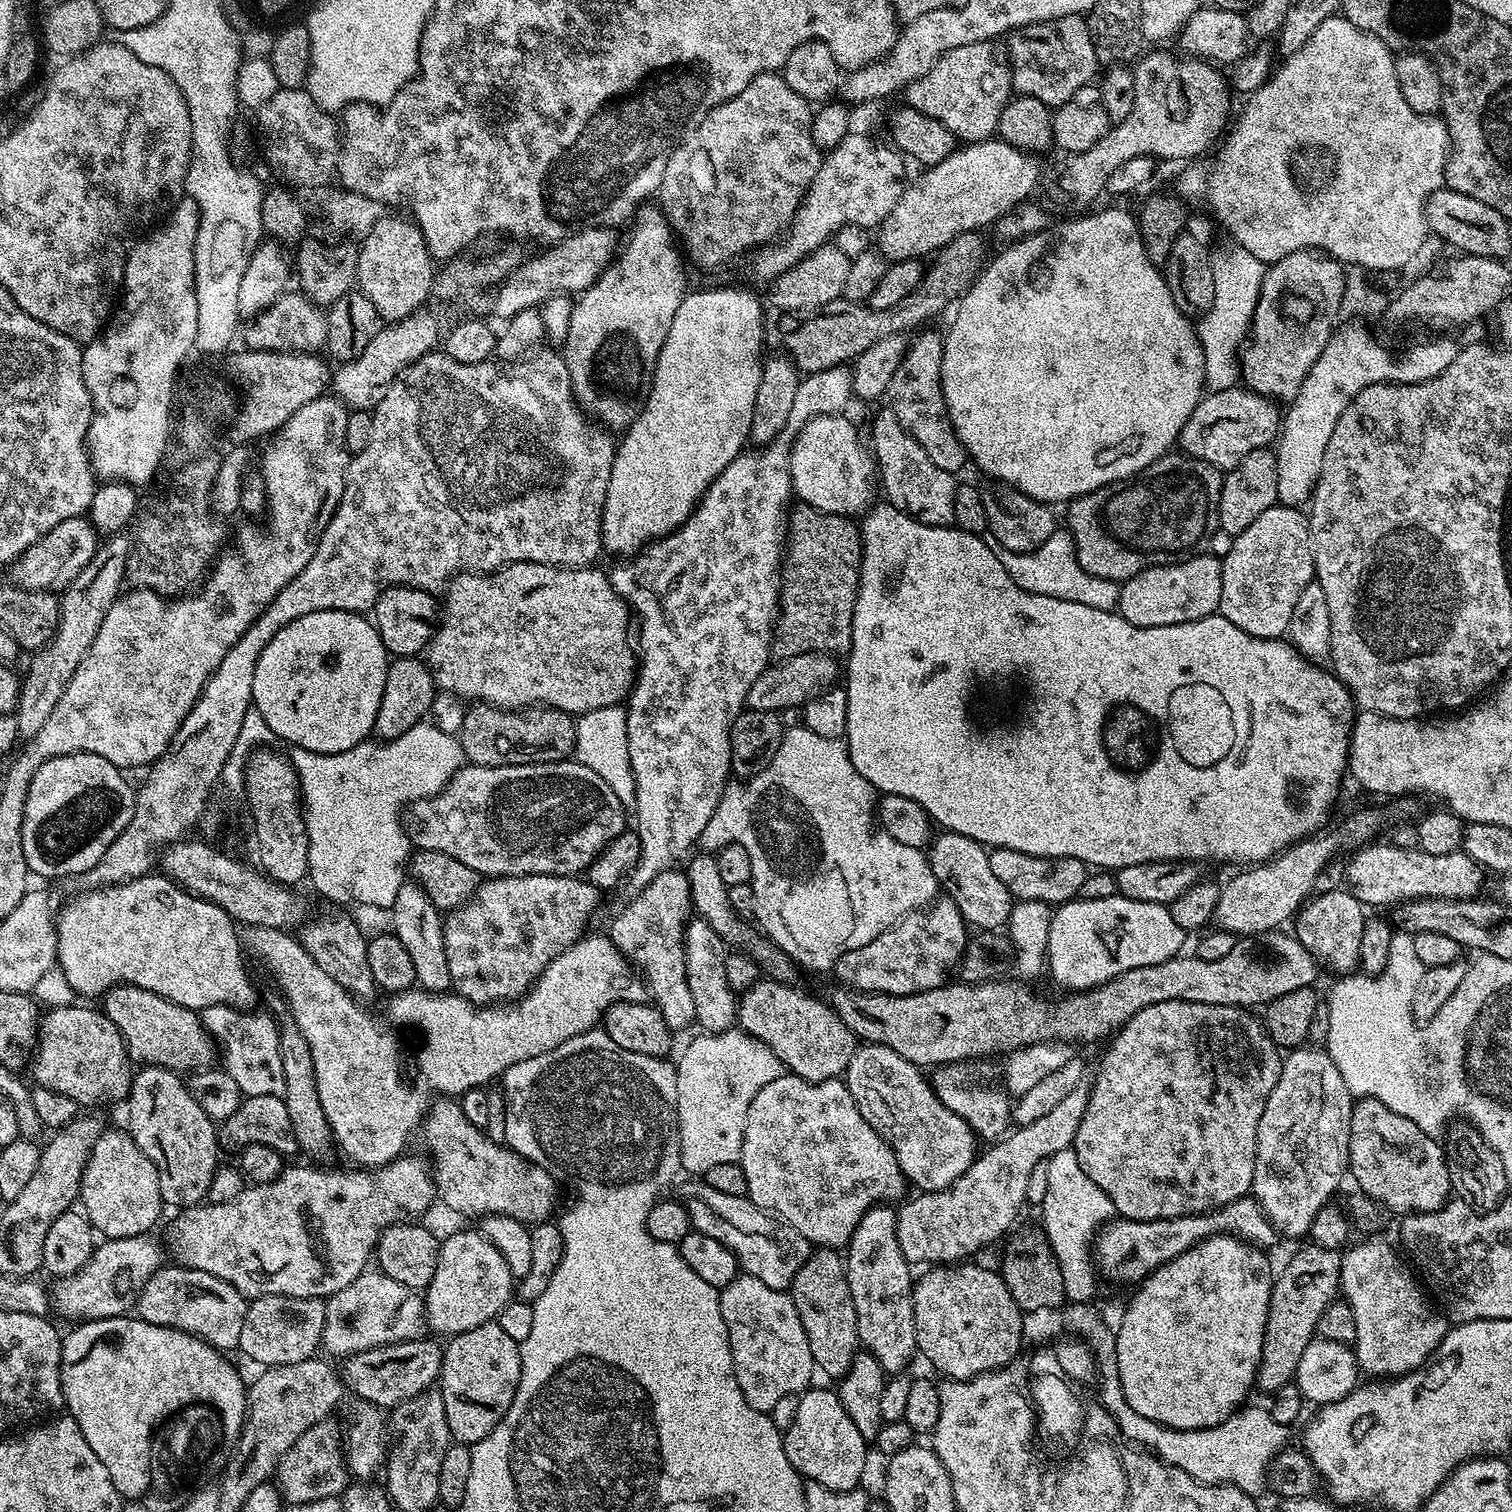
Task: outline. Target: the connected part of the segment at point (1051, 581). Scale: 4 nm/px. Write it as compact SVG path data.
M1058 530L1038 546L1033 552L1015 552L1006 550L1002 542L991 541L996 557L1006 566L1010 578L1022 586L1022 590L1042 594L1050 598L1062 598L1066 602L1078 602L1082 606L1094 606L1094 610L1113 611L1120 603L1120 584L1107 580L1083 568L1076 557L1076 547L1067 530Z

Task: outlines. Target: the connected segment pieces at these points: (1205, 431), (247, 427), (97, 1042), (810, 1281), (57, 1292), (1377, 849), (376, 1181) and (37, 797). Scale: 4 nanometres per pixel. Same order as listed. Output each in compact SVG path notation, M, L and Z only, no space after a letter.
M1243 386L1221 392L1208 392L1196 404L1196 409L1182 426L1178 448L1185 456L1199 456L1207 464L1221 470L1238 466L1250 450L1267 448L1277 439L1281 430L1282 412L1269 397L1259 396Z
M244 350L244 353L233 362L232 368L238 379L244 383L248 397L239 405L234 416L236 425L232 428L233 441L252 442L259 436L271 437L279 432L280 427L287 422L306 402L325 395L330 384L330 368L319 360L319 355L299 352L254 352Z
M76 1002L64 1008L49 1007L41 1015L34 1051L30 1056L30 1068L31 1064L32 1076L39 1087L54 1090L58 1094L66 1094L66 1098L74 1098L78 1106L116 1104L119 1100L120 1103L127 1101L134 1075L134 1064L128 1059L124 1039L108 1016L97 1009L95 1012L92 1008L79 1008L79 1003Z
M820 1246L809 1251L804 1265L792 1279L790 1295L798 1314L802 1318L802 1330L806 1330L806 1342L810 1342L812 1363L832 1379L839 1381L856 1361L861 1347L856 1329L854 1298L848 1285L848 1269L843 1255L835 1252L835 1247Z
M145 1234L136 1237L118 1238L117 1240L105 1239L100 1242L102 1244L97 1243L92 1249L91 1258L86 1262L86 1266L82 1266L82 1270L78 1270L69 1276L59 1277L53 1283L56 1285L51 1285L50 1300L55 1311L57 1308L62 1315L73 1316L73 1321L76 1322L114 1318L131 1313L136 1302L136 1296L142 1290L142 1286L162 1267L162 1260L160 1260L161 1241L159 1244L158 1241L151 1240L151 1238L151 1235Z
M1391 842L1380 843L1369 843L1346 864L1347 883L1361 904L1399 906L1406 900L1470 900L1481 895L1480 887L1484 884L1484 876L1486 877L1485 869L1463 850L1454 854L1426 854L1420 847L1404 849Z
M401 1154L396 1157L395 1160L389 1162L389 1164L381 1164L379 1168L374 1168L371 1170L352 1170L356 1172L322 1172L318 1168L290 1168L290 1166L285 1167L280 1175L274 1177L270 1183L268 1184L254 1184L251 1186L245 1186L242 1190L242 1194L238 1194L238 1198L234 1198L234 1202L222 1202L221 1204L210 1204L205 1203L203 1206L193 1206L191 1208L185 1208L183 1211L179 1213L180 1216L176 1221L172 1224L172 1229L168 1232L168 1244L166 1240L166 1248L172 1251L172 1256L177 1265L193 1268L194 1270L206 1270L206 1274L214 1274L214 1278L222 1278L222 1282L230 1282L230 1286L234 1286L234 1290L238 1290L245 1298L255 1298L258 1296L289 1296L290 1298L306 1298L307 1300L314 1300L317 1298L327 1298L332 1295L336 1291L340 1291L346 1288L350 1283L354 1282L359 1275L363 1274L365 1270L369 1267L370 1261L373 1259L375 1250L376 1250L376 1242L380 1239L381 1232L384 1231L385 1228L390 1227L392 1224L398 1224L401 1222L412 1222L417 1218L420 1218L420 1215L423 1214L424 1211L427 1210L428 1207L431 1206L432 1200L437 1199L436 1195L436 1184L432 1180L432 1173L430 1171L430 1164L427 1159L421 1158L419 1160L416 1156L408 1156L409 1154Z
M85 752L54 758L46 762L38 774L34 774L26 794L22 818L22 854L26 854L29 873L74 878L93 868L103 858L110 842L114 842L114 838L118 838L118 834L122 834L134 818L136 792L124 776L127 775L106 758Z

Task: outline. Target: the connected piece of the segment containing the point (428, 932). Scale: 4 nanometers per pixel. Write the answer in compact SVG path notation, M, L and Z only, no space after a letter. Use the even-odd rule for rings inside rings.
M404 882L395 895L390 915L392 915L392 925L390 925L392 935L398 938L398 942L402 942L402 946L406 946L406 951L414 962L416 984L425 992L447 993L452 987L452 979L450 966L446 962L440 909L434 906L434 902L430 902L430 898L419 884Z

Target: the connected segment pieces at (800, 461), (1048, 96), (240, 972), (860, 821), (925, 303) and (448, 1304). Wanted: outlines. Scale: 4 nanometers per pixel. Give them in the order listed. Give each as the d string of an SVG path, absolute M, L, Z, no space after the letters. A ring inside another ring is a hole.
M818 415L797 433L792 443L791 480L795 497L820 512L856 518L867 512L878 496L875 457L847 415Z
M1083 15L1054 18L1018 28L1007 37L1006 57L1012 72L1012 87L1019 95L1038 98L1052 110L1063 109L1076 93L1097 79L1098 61L1088 21Z
M149 874L138 880L127 880L124 884L110 884L107 888L84 890L76 895L80 896L74 897L65 908L61 907L56 917L56 958L77 997L96 996L96 998L100 998L109 988L115 988L118 984L132 984L135 988L145 988L162 998L173 1000L178 1006L193 1010L213 1007L215 1004L228 1004L230 1007L245 1010L253 1007L252 1003L256 1000L256 988L244 970L245 957L242 955L237 925L232 917L226 914L226 910L222 910L212 901L204 900L200 896L191 896L189 892L179 888L173 880L169 880L163 874Z
M803 726L792 729L789 727L783 733L780 743L767 757L764 765L766 765L765 768L757 776L749 778L748 784L740 785L732 782L725 787L710 822L706 822L706 830L702 830L698 844L699 847L704 847L701 849L708 854L719 852L720 848L727 844L737 843L746 846L747 852L750 854L750 870L752 871L750 883L754 890L755 923L762 929L763 935L770 937L791 960L796 961L801 969L831 969L835 965L836 959L842 953L847 952L850 946L866 946L866 942L874 942L874 938L878 938L878 934L891 928L902 917L908 916L911 912L917 911L937 899L938 885L936 879L929 873L927 855L914 846L902 846L902 842L898 842L890 833L881 829L877 817L874 815L874 809L878 804L878 793L870 781L862 778L862 774L858 774L848 753L848 745L843 739L822 738L821 735L814 734L814 730ZM800 820L808 820L808 828L816 828L816 844L804 844L804 856L800 856Z
M974 231L954 237L945 248L941 248L931 257L932 265L930 263L927 265L924 280L919 286L910 294L906 294L906 298L901 298L890 310L875 312L873 308L867 307L863 303L852 303L851 300L841 298L831 301L821 308L813 308L811 312L797 314L779 310L769 311L764 317L764 339L767 347L791 356L801 373L811 374L827 368L838 368L855 361L863 352L870 350L870 346L874 346L874 342L878 342L880 338L890 338L890 334L906 334L911 331L910 328L917 327L916 329L919 329L922 326L919 324L934 319L951 300L952 303L959 301L980 275L985 267L986 257L989 255L988 248L980 236L983 235L979 231Z
M479 1231L452 1232L448 1237L440 1240L438 1266L434 1270L434 1278L428 1283L424 1298L424 1315L429 1329L437 1332L437 1337L451 1338L462 1334L466 1330L474 1330L483 1324L491 1324L500 1315L505 1304L514 1296L514 1280L512 1284L513 1265L508 1264L506 1258L495 1246L481 1235Z

